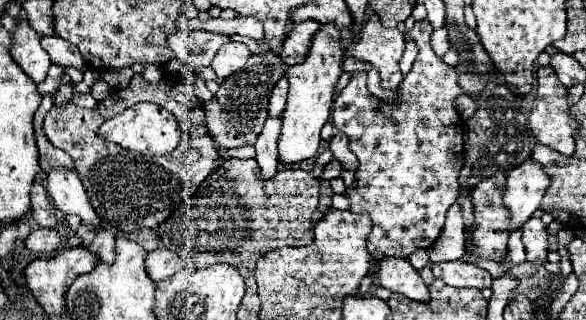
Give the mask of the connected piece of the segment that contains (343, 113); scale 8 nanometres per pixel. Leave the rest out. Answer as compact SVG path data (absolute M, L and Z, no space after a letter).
M416 22L410 38L418 46L418 58L398 88L394 102L384 102L368 90L366 72L354 72L350 84L336 96L332 106L332 124L350 140L350 150L358 158L356 182L346 188L344 196L350 200L350 210L366 210L374 222L368 242L384 256L408 258L418 248L430 248L440 236L446 220L446 210L456 202L460 186L458 172L462 168L464 152L464 122L454 106L458 96L464 94L458 84L458 70L448 66L430 46L430 22Z

